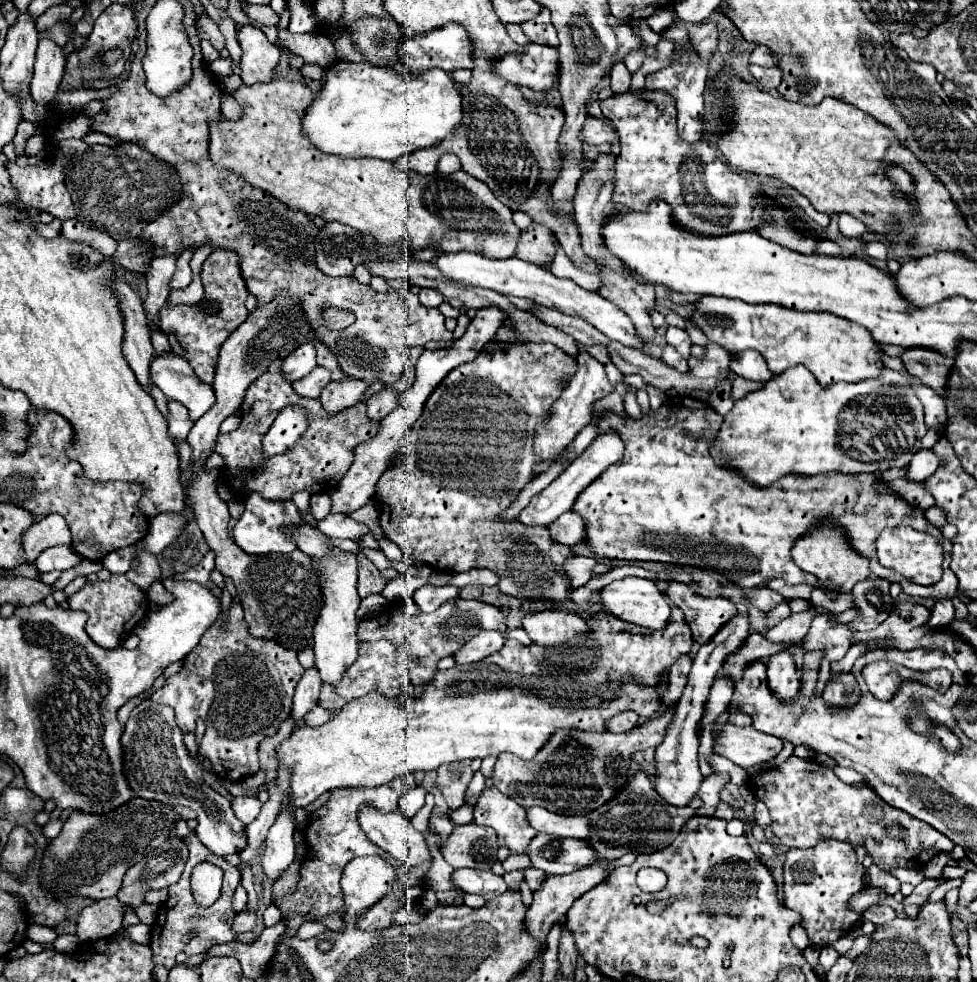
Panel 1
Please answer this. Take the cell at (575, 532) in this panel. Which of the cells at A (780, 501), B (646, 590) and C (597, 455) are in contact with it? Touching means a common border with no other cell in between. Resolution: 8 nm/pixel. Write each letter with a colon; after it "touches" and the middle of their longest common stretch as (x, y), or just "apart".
A: touches (583, 520)
B: apart
C: touches (559, 516)

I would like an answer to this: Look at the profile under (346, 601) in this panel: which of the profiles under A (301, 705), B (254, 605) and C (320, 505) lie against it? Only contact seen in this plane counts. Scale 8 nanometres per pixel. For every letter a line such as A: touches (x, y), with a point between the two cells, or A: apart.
A: touches (319, 675)
B: touches (322, 600)
C: apart

